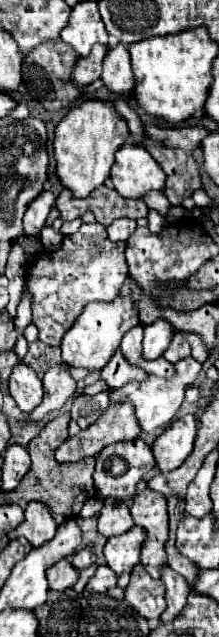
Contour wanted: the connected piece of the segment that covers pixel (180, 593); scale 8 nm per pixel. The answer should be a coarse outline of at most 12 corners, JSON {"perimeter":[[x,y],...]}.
{"perimeter":[[160,567],[166,589],[166,611],[160,621],[172,621],[186,603],[190,587],[172,567]]}

